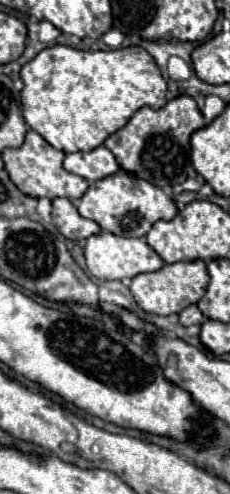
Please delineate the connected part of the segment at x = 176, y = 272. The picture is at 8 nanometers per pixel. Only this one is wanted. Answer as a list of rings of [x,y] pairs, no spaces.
[[[197,259],[197,261],[163,265],[159,271],[153,271],[153,273],[141,273],[141,275],[131,279],[129,289],[131,289],[135,303],[143,311],[147,311],[151,315],[171,315],[171,313],[179,313],[187,305],[197,303],[203,297],[207,283],[209,283],[207,267],[201,259]]]

